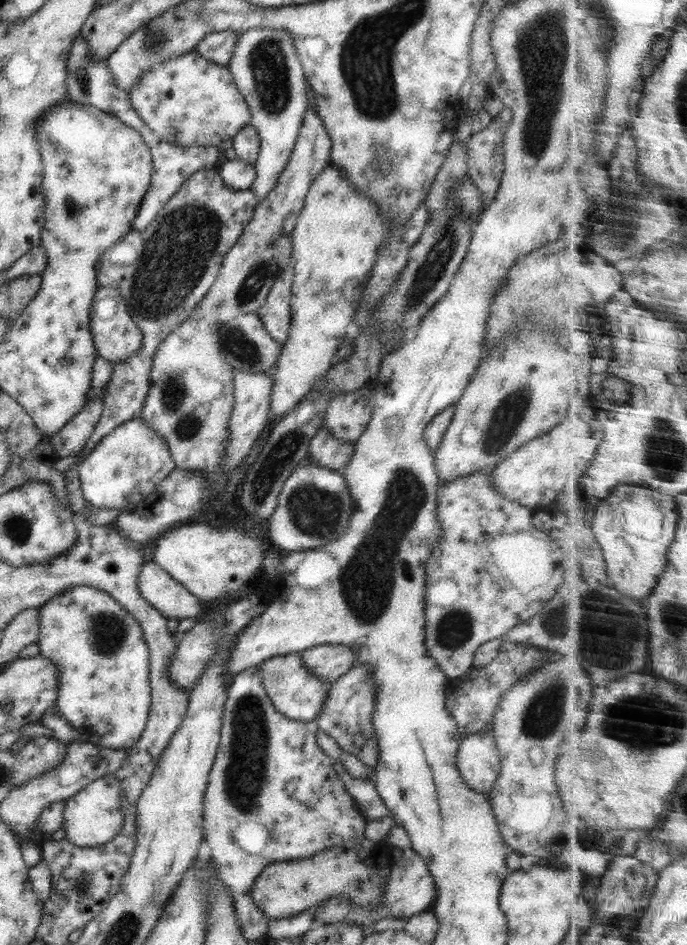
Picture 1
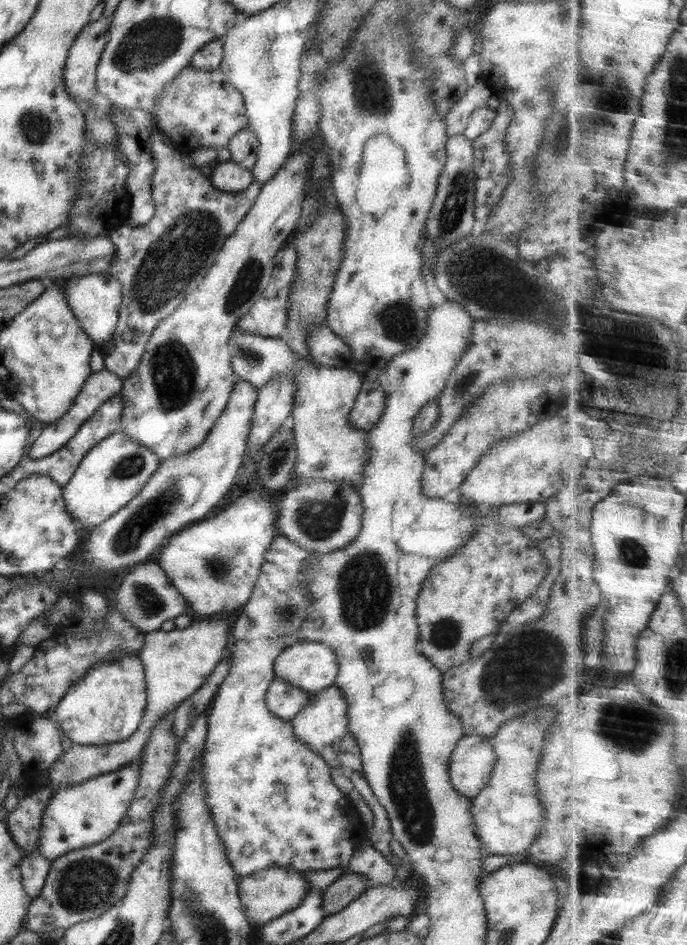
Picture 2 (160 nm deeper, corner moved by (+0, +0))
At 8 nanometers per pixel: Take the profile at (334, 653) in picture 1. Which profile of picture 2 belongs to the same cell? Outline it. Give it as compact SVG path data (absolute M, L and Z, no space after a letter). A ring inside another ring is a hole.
M310 641L289 644L280 651L273 662L273 678L293 684L312 695L332 686L337 678L337 672L337 656L328 645Z

